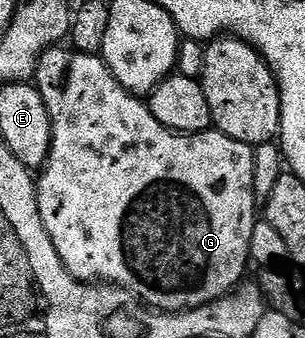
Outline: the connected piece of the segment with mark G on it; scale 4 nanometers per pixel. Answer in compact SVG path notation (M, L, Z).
M66 46L47 48L46 53L38 60L36 87L44 98L44 106L48 106L52 122L50 157L41 169L42 177L39 175L36 180L38 209L44 222L44 230L48 230L52 246L56 246L56 254L60 254L64 266L77 280L117 284L119 288L127 288L143 305L156 308L160 312L183 312L189 308L204 306L228 295L243 283L242 275L246 272L246 264L251 263L250 243L252 226L256 219L254 148L251 145L236 138L228 138L217 130L189 134L176 134L168 130L160 122L156 122L145 99L133 96L128 90L124 90L124 86L120 86L120 82L116 82L112 70L98 54L76 52Z

